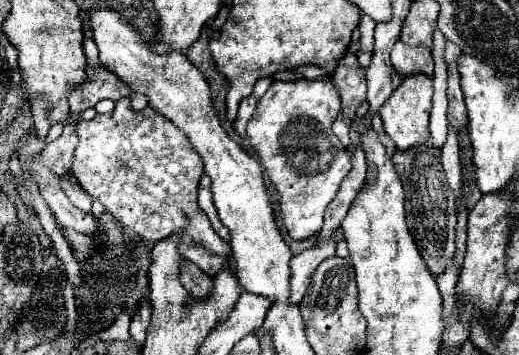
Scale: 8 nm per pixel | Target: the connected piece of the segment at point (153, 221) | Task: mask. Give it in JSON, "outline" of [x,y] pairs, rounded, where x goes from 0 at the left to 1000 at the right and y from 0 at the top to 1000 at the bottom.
{"outline":[[[241,270],[225,287],[218,321],[187,321],[179,338],[156,338],[156,349],[148,349],[148,377],[152,411],[145,423],[137,490],[148,496],[164,541],[191,563],[206,586],[206,597],[214,597],[233,625],[237,642],[256,648],[283,682],[306,682],[345,654],[349,721],[380,744],[399,777],[414,777],[437,744],[445,749],[445,693],[414,659],[403,614],[380,575],[380,530],[391,490],[387,439],[368,417],[356,377],[337,349],[329,349],[329,338],[310,327],[291,299],[268,315],[256,310],[252,276]]]}

